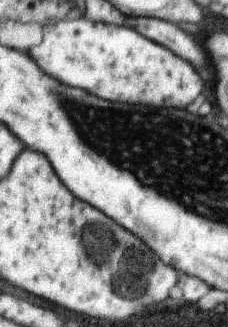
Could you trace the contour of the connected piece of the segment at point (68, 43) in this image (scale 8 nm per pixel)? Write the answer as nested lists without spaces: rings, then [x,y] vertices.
[[[68,17],[46,25],[42,31],[44,35],[40,45],[30,47],[26,53],[36,57],[35,61],[40,61],[40,69],[50,77],[64,85],[84,89],[96,97],[184,109],[204,89],[200,75],[190,69],[190,63],[128,26],[106,25],[85,17]]]

